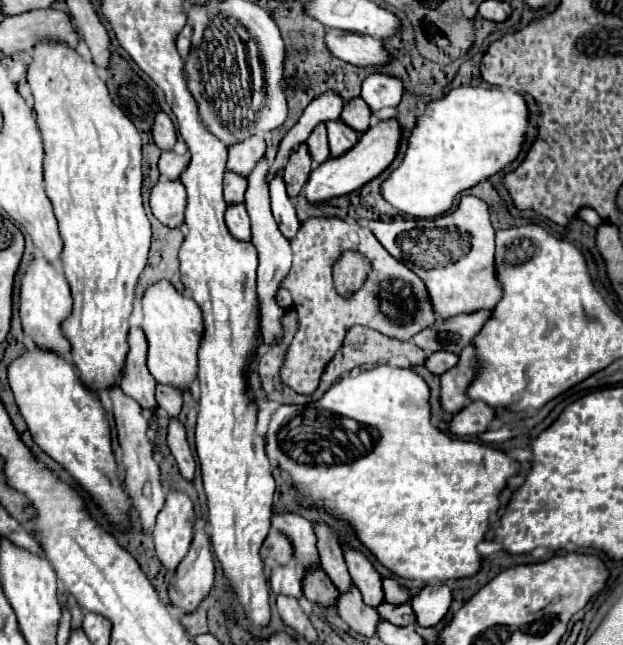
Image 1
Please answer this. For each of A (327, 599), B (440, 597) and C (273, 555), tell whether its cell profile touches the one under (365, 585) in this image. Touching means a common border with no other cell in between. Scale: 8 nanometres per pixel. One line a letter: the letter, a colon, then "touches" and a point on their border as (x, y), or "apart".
A: apart
B: apart
C: apart

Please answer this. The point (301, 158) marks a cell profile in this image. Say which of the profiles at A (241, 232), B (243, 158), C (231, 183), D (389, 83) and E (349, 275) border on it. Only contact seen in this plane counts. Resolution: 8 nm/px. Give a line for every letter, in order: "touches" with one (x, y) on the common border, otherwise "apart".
A: apart
B: apart
C: apart
D: apart
E: apart

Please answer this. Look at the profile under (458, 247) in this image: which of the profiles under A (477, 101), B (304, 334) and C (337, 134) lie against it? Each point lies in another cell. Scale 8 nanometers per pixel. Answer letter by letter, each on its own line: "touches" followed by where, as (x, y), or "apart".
A: touches (438, 215)
B: touches (426, 291)
C: apart

